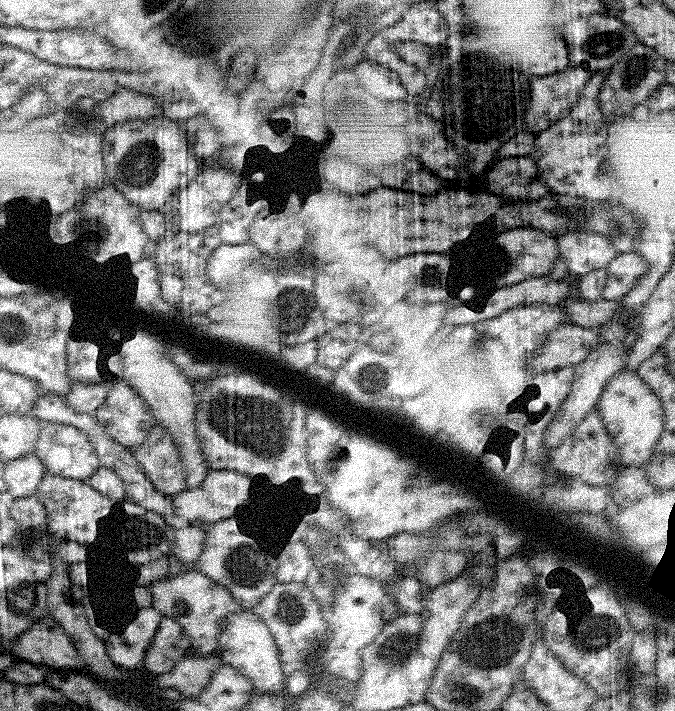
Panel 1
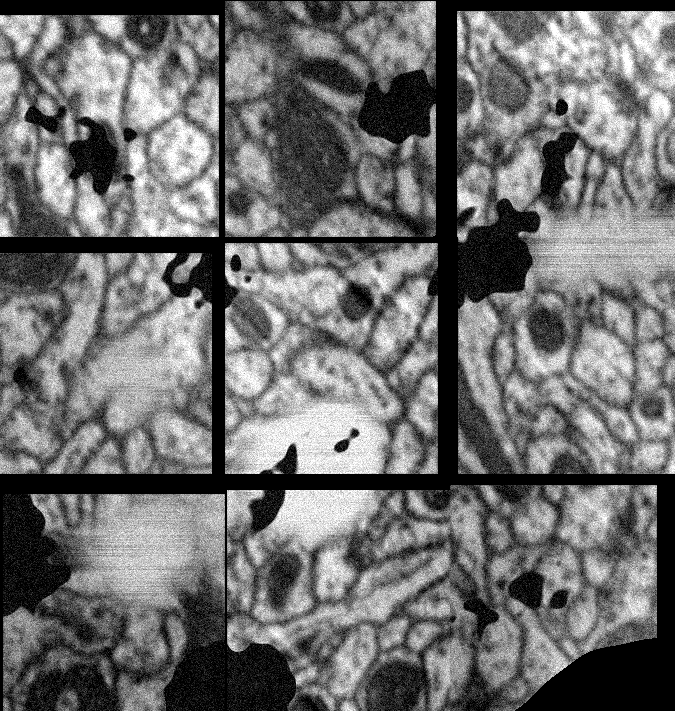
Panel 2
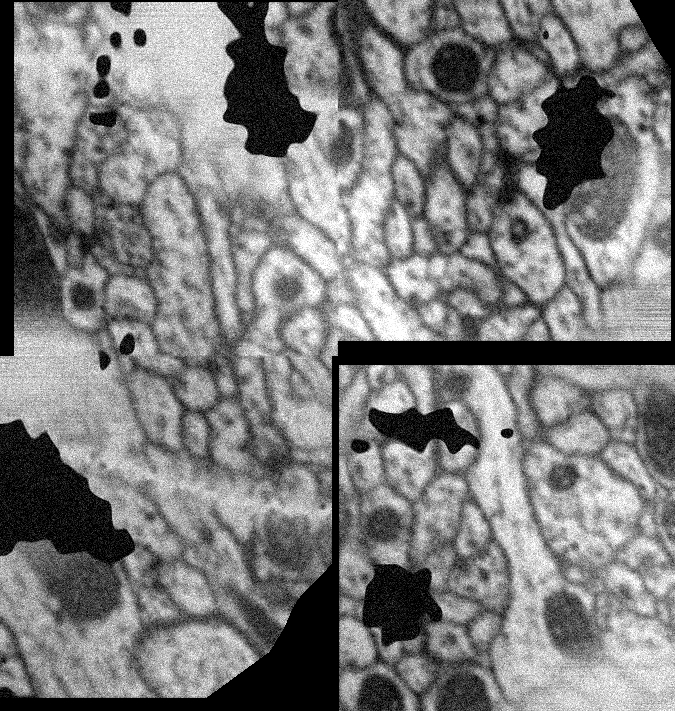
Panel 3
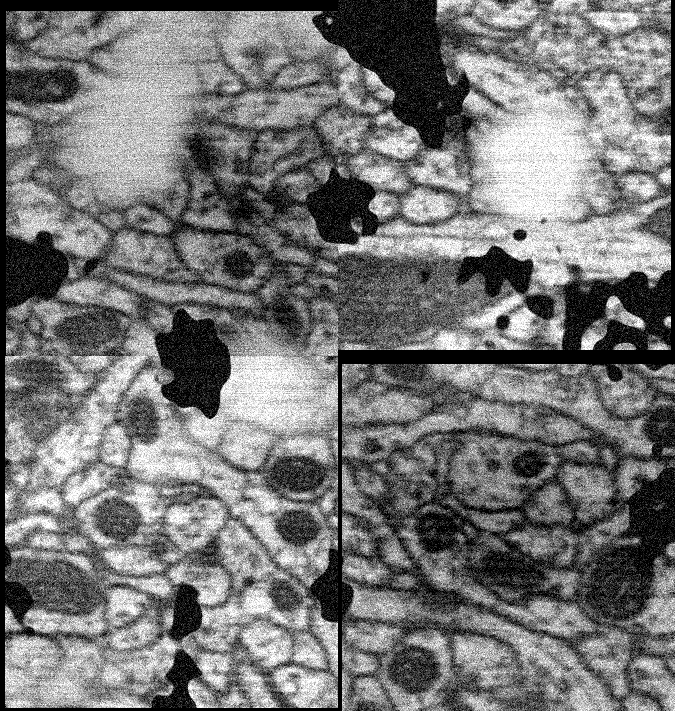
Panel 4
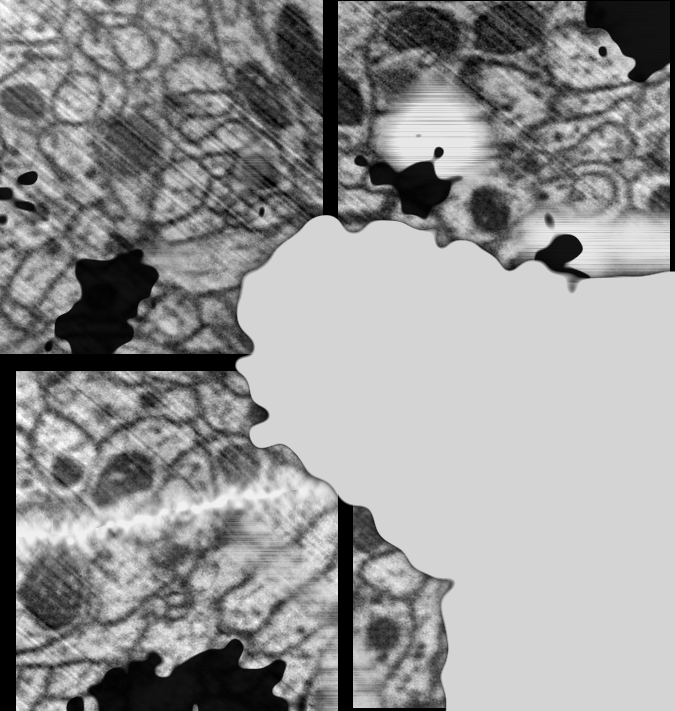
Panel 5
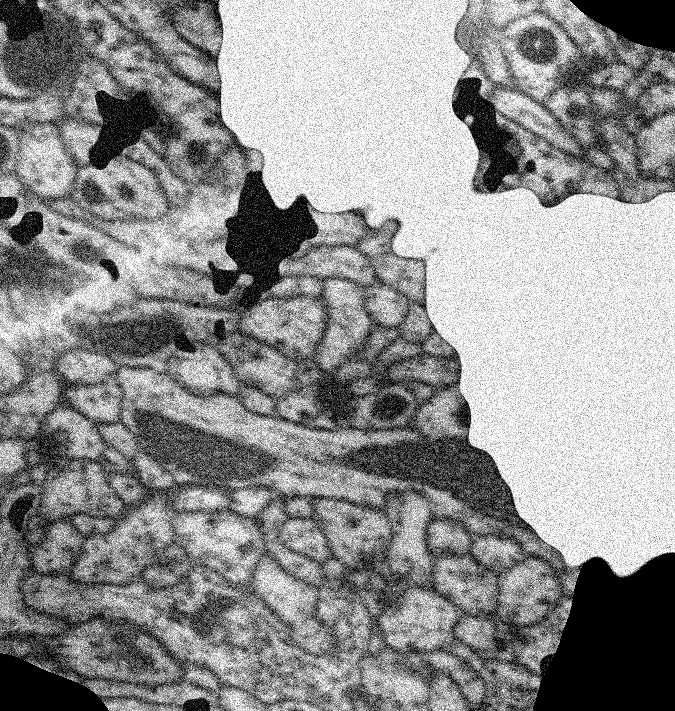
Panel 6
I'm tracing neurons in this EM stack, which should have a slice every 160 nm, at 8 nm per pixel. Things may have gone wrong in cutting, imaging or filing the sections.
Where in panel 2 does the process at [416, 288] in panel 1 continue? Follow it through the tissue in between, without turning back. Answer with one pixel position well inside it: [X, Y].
[55, 185]

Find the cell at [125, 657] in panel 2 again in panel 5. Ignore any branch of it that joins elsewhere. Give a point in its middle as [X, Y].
[347, 170]

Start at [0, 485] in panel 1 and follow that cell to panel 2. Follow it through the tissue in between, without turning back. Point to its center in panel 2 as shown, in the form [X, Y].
[580, 616]

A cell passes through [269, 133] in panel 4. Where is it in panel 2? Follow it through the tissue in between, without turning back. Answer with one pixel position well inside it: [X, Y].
[231, 580]

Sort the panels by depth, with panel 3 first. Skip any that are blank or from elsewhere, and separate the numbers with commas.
3, 4, 6, 2, 5, 1

